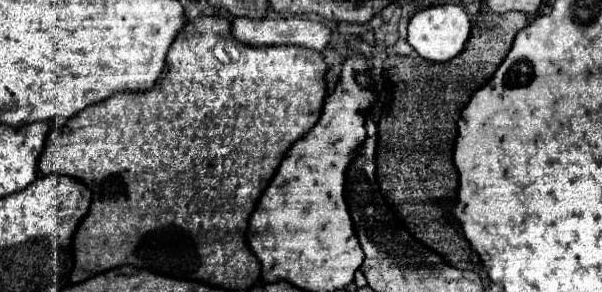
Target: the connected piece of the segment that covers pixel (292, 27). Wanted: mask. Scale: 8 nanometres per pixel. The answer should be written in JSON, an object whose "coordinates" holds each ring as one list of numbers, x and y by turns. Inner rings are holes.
{"coordinates":[[235,18,231,32,235,40,247,46,295,44,311,50,323,50,331,38,331,28,327,24,305,18]]}

